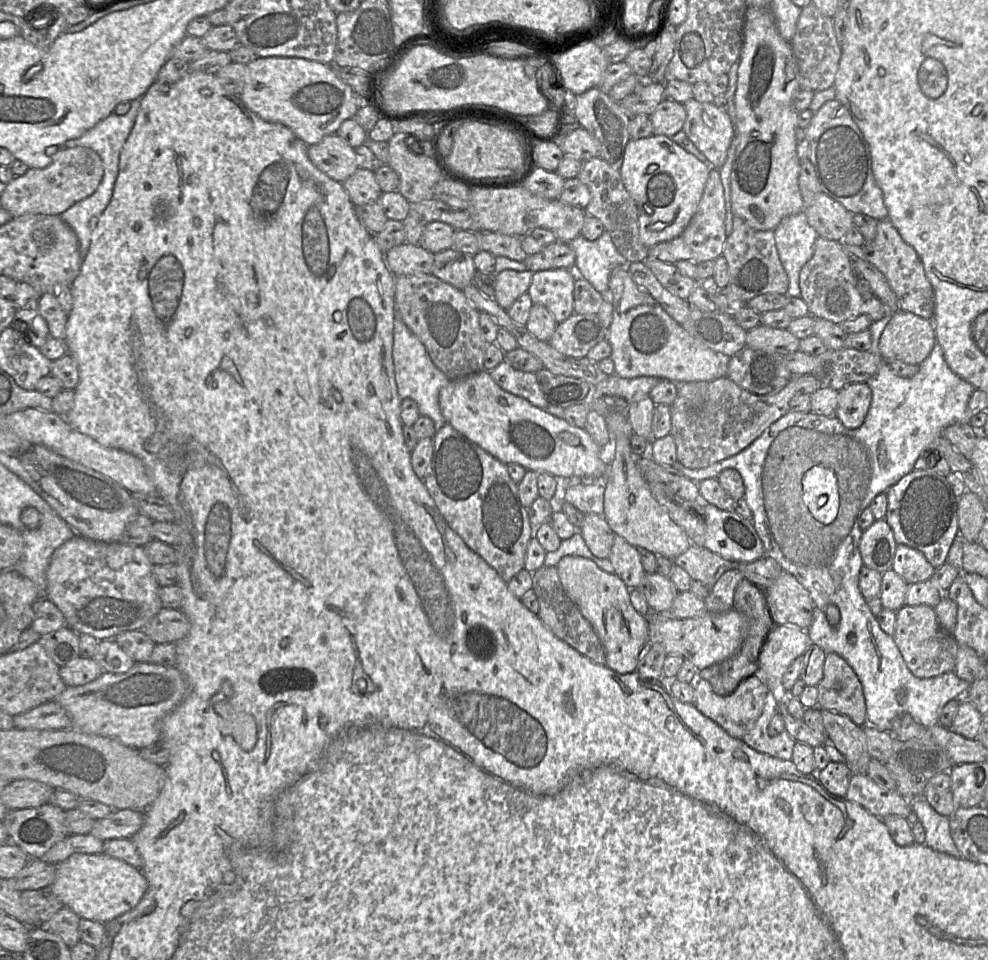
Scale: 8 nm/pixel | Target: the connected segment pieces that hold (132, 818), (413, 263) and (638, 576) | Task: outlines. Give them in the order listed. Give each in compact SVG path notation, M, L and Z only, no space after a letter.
M116 810L103 819L95 820L90 835L105 842L114 839L131 839L142 827L144 811Z
M404 243L388 250L385 261L394 276L431 274L434 254L421 245Z
M615 535L608 559L629 589L637 589L646 575L637 548Z

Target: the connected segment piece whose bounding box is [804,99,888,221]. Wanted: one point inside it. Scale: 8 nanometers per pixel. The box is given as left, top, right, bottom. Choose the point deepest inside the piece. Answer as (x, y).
(837, 149)

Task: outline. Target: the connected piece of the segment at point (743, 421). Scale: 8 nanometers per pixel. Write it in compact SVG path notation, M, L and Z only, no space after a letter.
M725 376L709 382L703 404L699 409L688 408L686 398L678 394L670 406L670 434L677 447L677 460L687 468L703 469L734 456L788 413L790 401L798 393L801 392L796 378L792 378L775 394L758 395L743 389Z

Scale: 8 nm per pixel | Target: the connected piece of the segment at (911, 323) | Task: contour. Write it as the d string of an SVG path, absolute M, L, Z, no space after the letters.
M898 310L892 313L880 337L879 351L885 361L920 365L935 343L932 320Z

